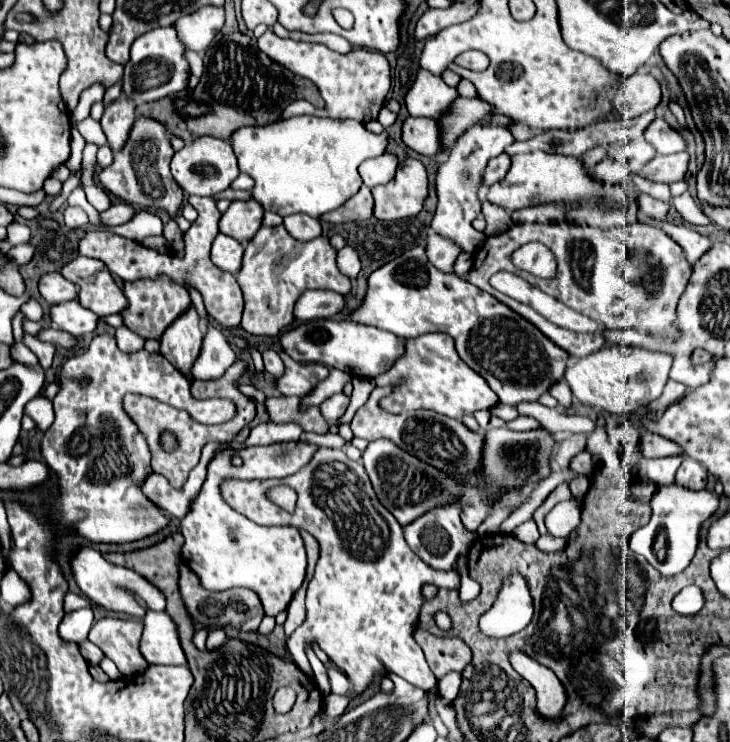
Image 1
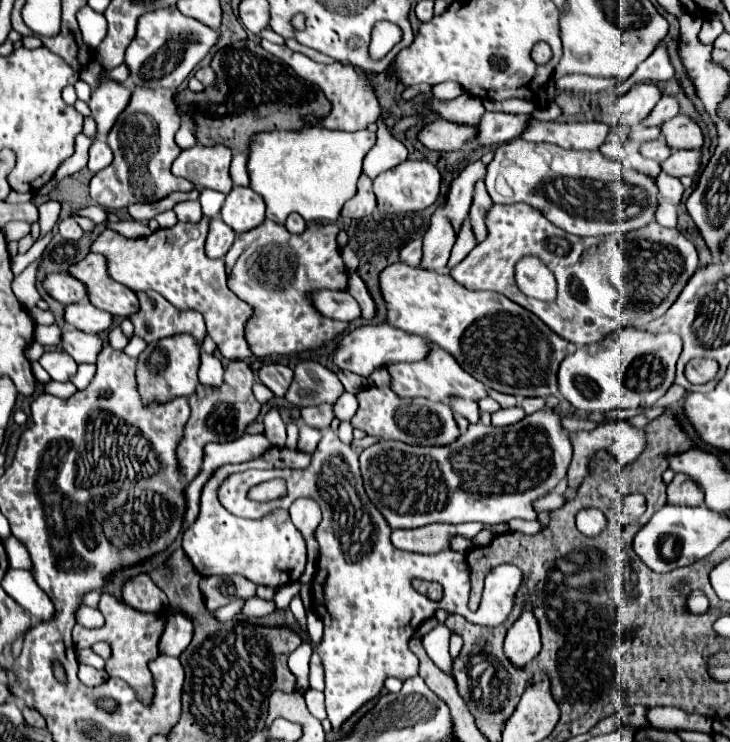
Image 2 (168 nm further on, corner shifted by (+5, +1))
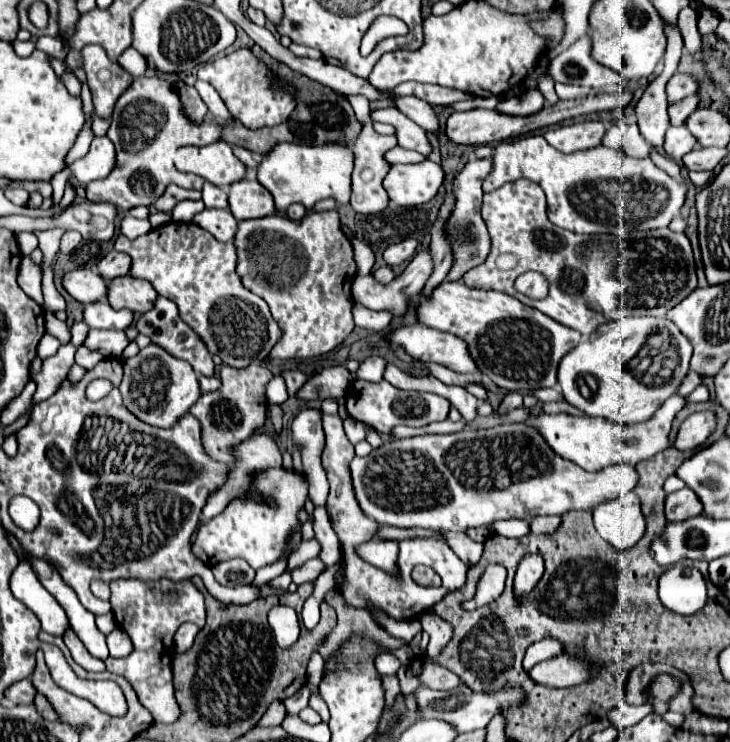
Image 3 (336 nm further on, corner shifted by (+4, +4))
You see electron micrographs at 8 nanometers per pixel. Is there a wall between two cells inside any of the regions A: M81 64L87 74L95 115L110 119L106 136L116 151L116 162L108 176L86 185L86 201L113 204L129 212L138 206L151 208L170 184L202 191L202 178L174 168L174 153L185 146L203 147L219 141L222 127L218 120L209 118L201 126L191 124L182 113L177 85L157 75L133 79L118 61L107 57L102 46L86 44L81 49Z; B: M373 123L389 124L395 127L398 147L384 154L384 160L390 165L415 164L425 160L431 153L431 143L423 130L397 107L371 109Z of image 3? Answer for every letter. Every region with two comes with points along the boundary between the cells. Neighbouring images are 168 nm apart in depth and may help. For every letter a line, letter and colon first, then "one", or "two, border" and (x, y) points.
A: two, border (134, 79), (117, 98), (110, 119)
B: two, border (398, 147), (413, 149), (426, 156)

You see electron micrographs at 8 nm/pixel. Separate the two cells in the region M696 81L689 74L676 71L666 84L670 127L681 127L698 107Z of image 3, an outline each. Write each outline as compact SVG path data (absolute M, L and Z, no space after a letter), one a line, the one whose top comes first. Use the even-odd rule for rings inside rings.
M676 71L666 84L668 105L676 104L697 92L696 81L689 74Z
M698 93L688 96L676 104L668 105L668 115L670 127L681 127L686 119L698 107Z

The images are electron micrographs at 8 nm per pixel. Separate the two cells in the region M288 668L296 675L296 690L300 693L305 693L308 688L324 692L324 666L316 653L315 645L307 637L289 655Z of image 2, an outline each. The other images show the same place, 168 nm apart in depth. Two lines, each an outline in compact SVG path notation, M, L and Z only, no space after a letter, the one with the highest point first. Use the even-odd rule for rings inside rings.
M304 637L301 645L289 655L288 668L296 675L296 690L302 694L309 688L309 662L313 650L315 650L315 645L307 637Z
M313 650L309 662L309 688L324 692L324 666L316 650Z

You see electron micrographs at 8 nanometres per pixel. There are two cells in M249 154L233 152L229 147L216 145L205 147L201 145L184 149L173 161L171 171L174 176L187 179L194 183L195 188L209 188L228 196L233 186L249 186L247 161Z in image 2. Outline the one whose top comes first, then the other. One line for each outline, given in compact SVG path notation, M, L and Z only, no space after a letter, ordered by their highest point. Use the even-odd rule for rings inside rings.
M201 145L184 149L173 161L174 176L194 183L195 188L209 188L228 196L233 188L230 178L231 160L234 152L226 146Z
M235 152L233 154L230 167L230 178L233 186L249 186L248 159L249 154L243 152Z

